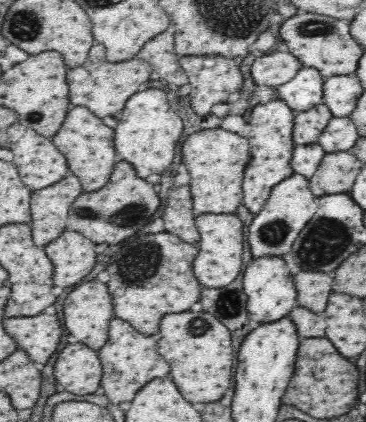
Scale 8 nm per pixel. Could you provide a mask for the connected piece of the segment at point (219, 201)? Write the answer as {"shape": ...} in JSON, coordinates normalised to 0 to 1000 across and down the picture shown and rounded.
{"shape":[[[563,306],[519,320],[497,339],[497,382],[519,410],[530,505],[639,505],[661,476],[661,405],[678,382],[678,329],[612,310]]]}

